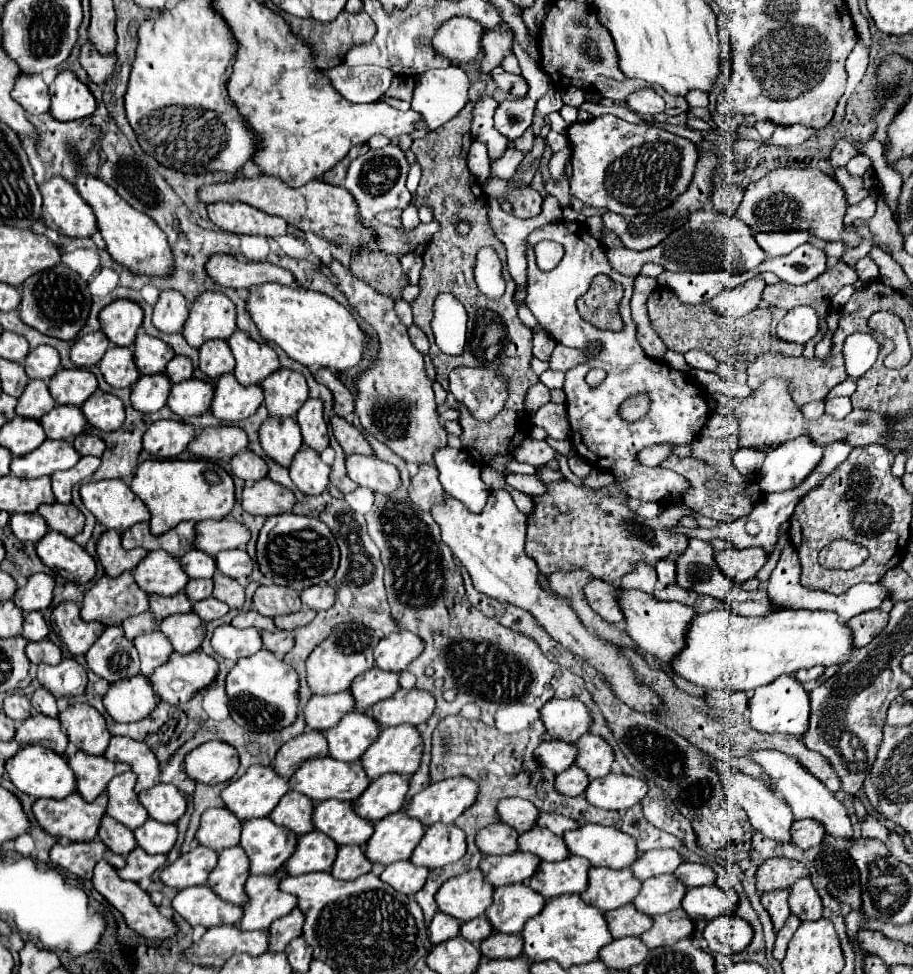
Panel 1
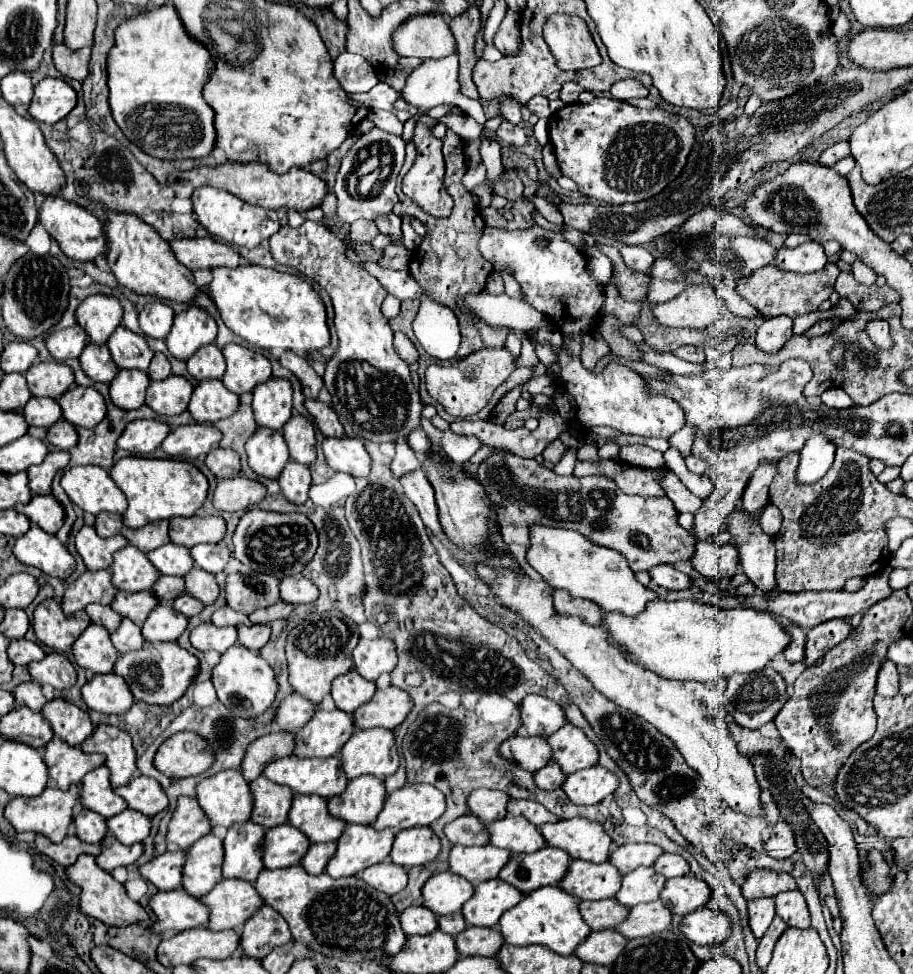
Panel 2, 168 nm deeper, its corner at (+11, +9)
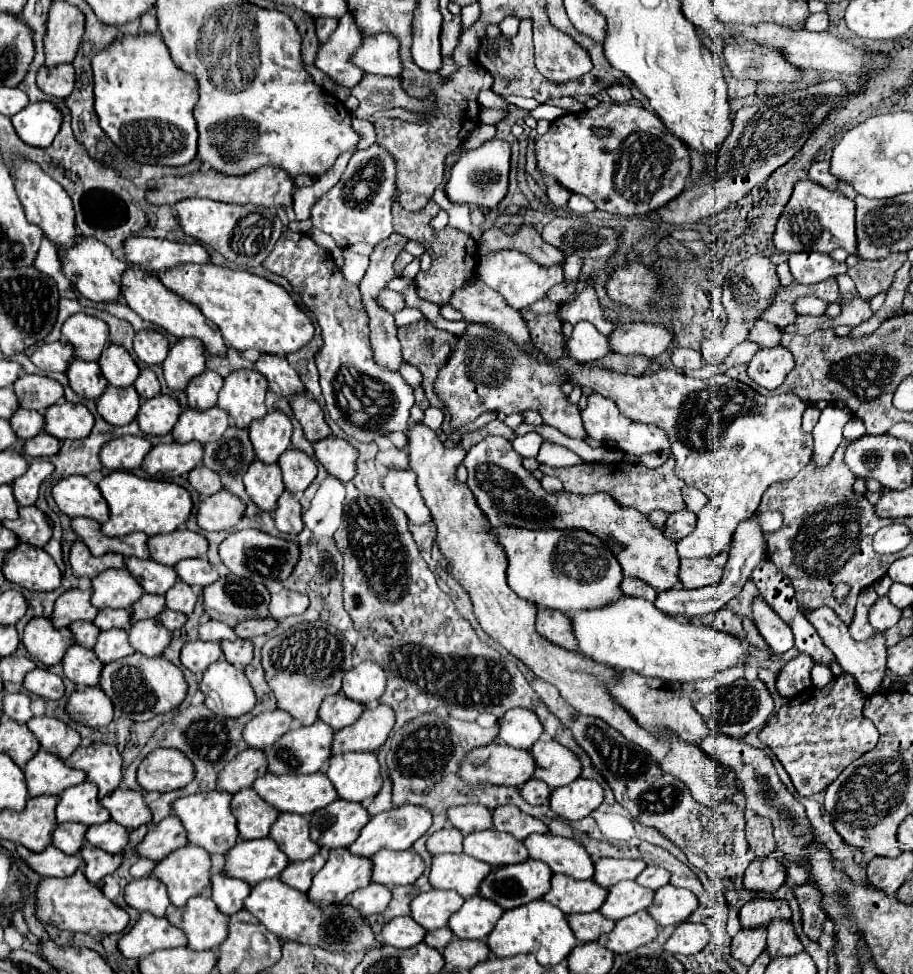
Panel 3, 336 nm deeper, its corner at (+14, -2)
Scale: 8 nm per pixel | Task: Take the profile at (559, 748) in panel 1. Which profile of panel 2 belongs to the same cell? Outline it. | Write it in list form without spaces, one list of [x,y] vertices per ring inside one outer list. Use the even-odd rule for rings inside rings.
[[[511,736],[497,748],[497,754],[527,772],[537,772],[549,764],[551,746],[539,736]]]

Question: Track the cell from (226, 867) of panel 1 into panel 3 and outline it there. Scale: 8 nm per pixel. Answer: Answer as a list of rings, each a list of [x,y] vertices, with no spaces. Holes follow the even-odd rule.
[[[192,845],[172,851],[152,871],[152,875],[166,883],[170,901],[176,907],[184,907],[190,897],[196,897],[210,887],[210,873],[212,861],[208,851]]]

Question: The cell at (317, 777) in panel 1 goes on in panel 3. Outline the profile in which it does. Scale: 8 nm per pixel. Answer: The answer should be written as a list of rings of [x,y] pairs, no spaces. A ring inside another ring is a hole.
[[[268,773],[252,785],[254,791],[280,811],[310,815],[338,799],[326,773],[312,775],[274,775]]]

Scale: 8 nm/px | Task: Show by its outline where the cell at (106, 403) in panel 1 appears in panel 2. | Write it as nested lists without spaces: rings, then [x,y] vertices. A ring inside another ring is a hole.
[[[81,386],[67,390],[59,398],[59,406],[67,422],[83,428],[95,428],[95,424],[99,424],[99,420],[103,420],[107,412],[103,396],[95,388],[81,388]]]

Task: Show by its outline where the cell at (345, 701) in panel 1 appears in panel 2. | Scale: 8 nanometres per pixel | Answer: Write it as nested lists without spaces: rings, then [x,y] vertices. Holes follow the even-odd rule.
[[[293,692],[281,700],[281,704],[275,712],[273,724],[277,724],[279,730],[283,730],[283,732],[297,732],[303,724],[307,724],[307,720],[311,720],[315,710],[317,710],[315,704],[311,704],[309,700],[305,700],[297,692]]]

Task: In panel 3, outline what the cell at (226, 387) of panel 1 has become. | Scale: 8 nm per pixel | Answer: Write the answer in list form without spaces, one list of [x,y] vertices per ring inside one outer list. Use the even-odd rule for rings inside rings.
[[[218,405],[210,407],[208,411],[192,411],[192,407],[188,407],[186,411],[182,411],[178,423],[172,429],[172,435],[178,443],[210,443],[220,439],[228,425],[228,411],[220,411]]]

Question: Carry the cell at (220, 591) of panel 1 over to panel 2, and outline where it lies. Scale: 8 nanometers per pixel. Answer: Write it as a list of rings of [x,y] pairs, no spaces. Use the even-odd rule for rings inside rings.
[[[191,568],[185,576],[185,594],[197,598],[203,604],[213,604],[219,596],[219,586],[215,582],[215,578],[207,572],[203,572],[201,568]]]

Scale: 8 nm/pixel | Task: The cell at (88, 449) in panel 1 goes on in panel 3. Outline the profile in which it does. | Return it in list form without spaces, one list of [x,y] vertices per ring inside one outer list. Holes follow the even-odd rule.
[[[40,433],[26,441],[24,451],[32,457],[52,457],[56,451],[60,451],[60,441],[48,433]]]

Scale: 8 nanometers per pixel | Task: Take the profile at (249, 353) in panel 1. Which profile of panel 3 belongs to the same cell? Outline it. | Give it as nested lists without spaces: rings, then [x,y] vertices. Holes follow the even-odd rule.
[[[256,369],[232,371],[220,389],[218,405],[230,413],[236,427],[248,427],[250,421],[266,415],[268,381]]]

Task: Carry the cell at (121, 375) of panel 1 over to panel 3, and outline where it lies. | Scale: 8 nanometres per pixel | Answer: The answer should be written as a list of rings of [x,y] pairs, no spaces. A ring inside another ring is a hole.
[[[74,359],[70,363],[66,375],[70,379],[70,387],[82,399],[98,399],[108,385],[104,375],[100,375],[100,367],[96,361]]]

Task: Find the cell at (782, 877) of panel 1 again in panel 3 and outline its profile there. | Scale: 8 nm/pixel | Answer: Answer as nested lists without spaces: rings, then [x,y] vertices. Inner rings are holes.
[[[756,897],[744,903],[740,909],[740,925],[744,929],[750,927],[764,927],[768,925],[774,917],[790,919],[792,911],[786,899],[774,899],[774,897]]]

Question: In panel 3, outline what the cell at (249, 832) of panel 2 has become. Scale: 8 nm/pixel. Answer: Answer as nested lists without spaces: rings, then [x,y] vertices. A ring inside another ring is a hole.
[[[212,875],[212,899],[218,909],[226,915],[232,915],[244,907],[244,899],[250,893],[250,885],[242,879],[228,879],[226,875]]]

